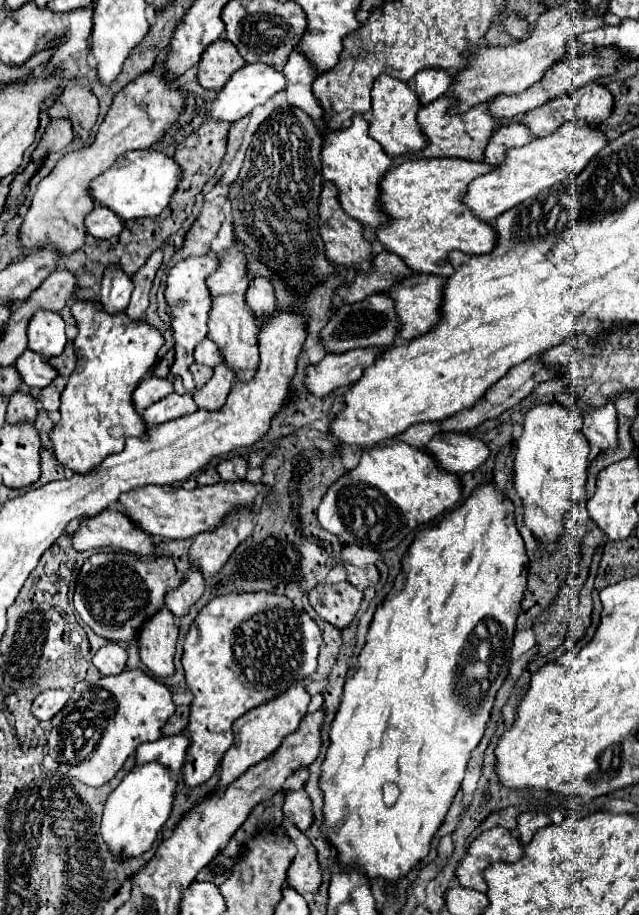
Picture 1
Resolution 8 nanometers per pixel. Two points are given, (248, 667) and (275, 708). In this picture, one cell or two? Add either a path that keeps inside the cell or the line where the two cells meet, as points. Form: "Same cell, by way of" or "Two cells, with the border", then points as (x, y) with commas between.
Two cells, with the border (233, 743), (232, 725), (244, 713), (260, 706), (262, 703), (268, 702), (270, 699), (276, 698), (276, 695), (288, 690), (295, 682), (302, 682)

